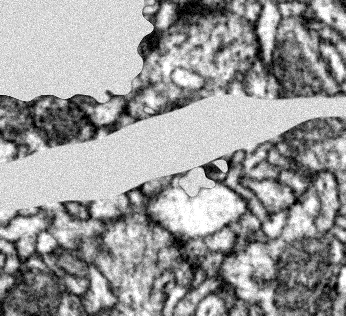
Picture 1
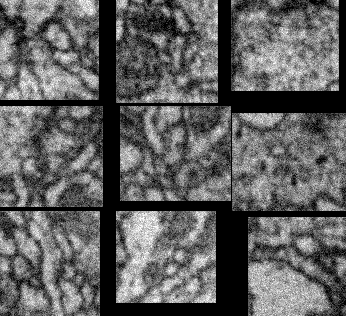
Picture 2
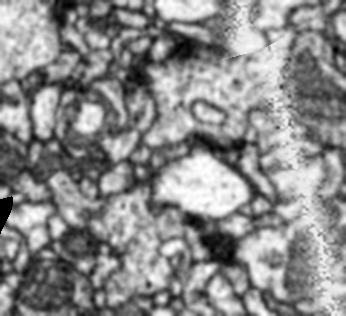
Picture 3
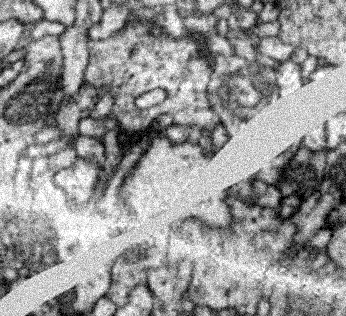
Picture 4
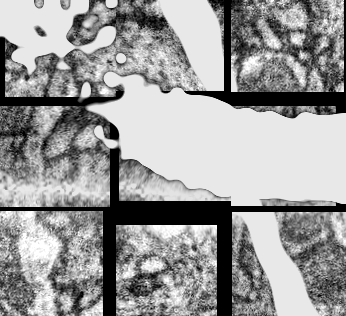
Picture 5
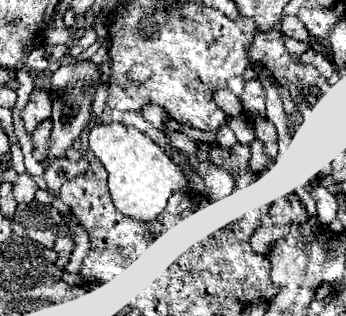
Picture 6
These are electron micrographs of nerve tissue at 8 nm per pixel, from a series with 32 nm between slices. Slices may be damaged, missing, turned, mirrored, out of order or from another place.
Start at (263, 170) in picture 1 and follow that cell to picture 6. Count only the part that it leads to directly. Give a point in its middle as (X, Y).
(216, 270)

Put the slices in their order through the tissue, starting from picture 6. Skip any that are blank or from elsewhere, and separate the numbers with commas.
6, 2, 5, 4, 3, 1

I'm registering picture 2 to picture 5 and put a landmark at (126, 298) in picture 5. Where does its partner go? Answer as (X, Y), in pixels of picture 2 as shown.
(303, 182)

